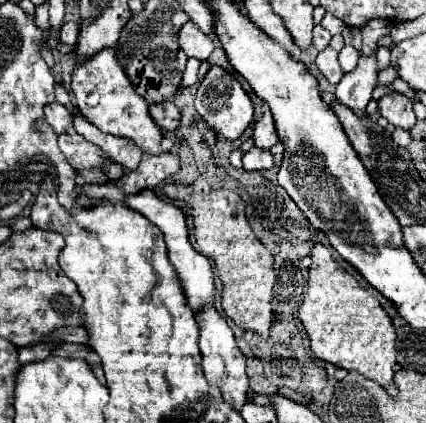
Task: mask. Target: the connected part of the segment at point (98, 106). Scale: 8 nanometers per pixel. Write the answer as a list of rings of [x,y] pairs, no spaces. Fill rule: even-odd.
[[[104,48],[102,52],[96,52],[96,56],[90,56],[84,62],[76,64],[72,72],[72,92],[78,110],[102,132],[110,132],[114,136],[126,136],[134,140],[144,152],[152,154],[162,152],[160,146],[162,130],[158,128],[158,124],[154,124],[154,120],[150,120],[146,100],[142,100],[142,96],[138,96],[138,92],[130,84],[126,68],[118,64],[114,48]]]

